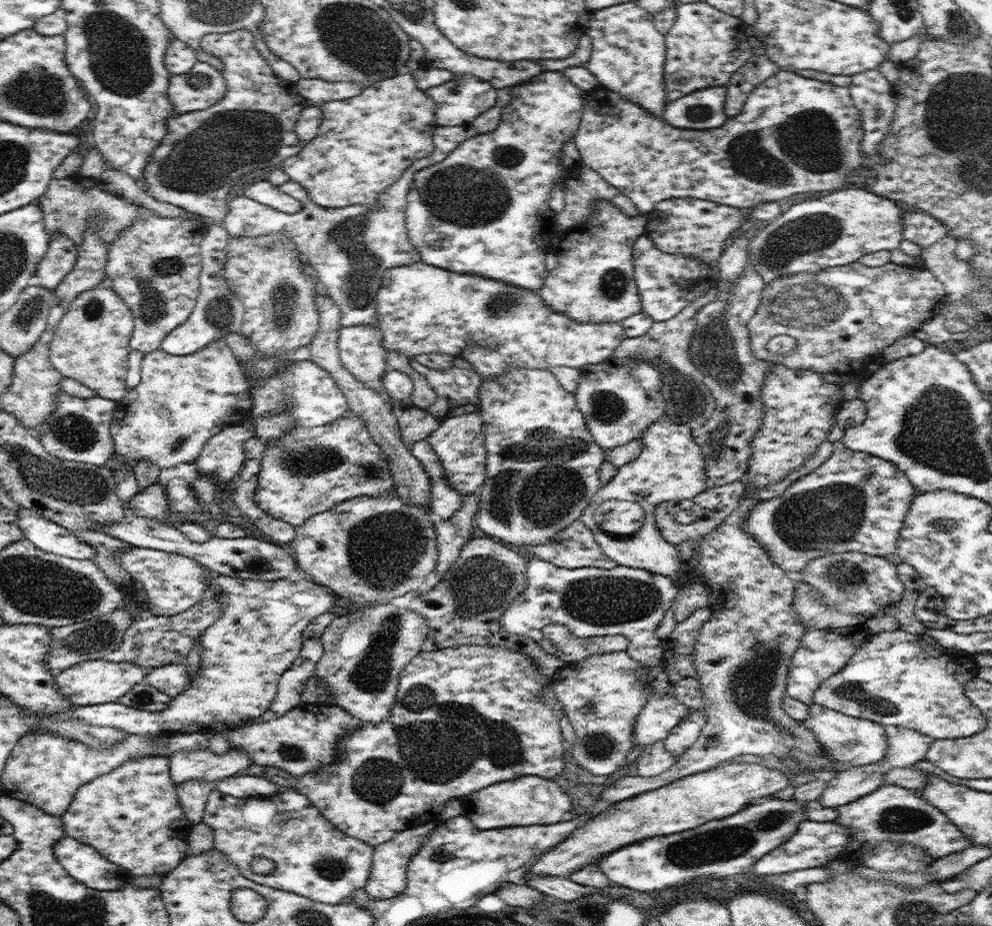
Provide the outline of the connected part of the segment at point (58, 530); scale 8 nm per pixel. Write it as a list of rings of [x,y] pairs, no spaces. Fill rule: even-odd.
[[[20,508],[18,524],[26,539],[44,552],[52,552],[76,560],[94,560],[95,548],[67,528],[44,515]]]

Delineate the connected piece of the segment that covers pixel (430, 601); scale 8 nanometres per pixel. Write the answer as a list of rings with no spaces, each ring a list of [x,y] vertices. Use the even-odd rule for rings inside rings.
[[[487,536],[470,539],[438,584],[423,596],[418,595],[412,599],[409,604],[408,609],[421,614],[429,624],[430,630],[421,651],[435,651],[458,645],[508,647],[511,651],[531,656],[543,677],[550,679],[562,668],[566,668],[562,660],[548,654],[534,639],[506,633],[502,628],[501,616],[504,611],[526,590],[527,561],[518,552]]]

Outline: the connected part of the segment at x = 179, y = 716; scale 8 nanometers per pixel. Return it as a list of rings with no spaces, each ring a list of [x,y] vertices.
[[[222,574],[221,577],[216,578],[221,588],[222,594],[225,596],[225,604],[223,604],[222,616],[212,624],[210,628],[207,628],[201,634],[201,659],[199,671],[195,674],[195,677],[191,680],[189,685],[185,685],[183,691],[175,699],[171,699],[171,703],[162,712],[148,712],[144,710],[138,710],[129,706],[126,706],[120,701],[107,702],[104,704],[95,704],[90,706],[72,705],[70,712],[66,712],[65,715],[58,716],[58,721],[82,721],[86,725],[97,725],[114,727],[114,729],[120,729],[120,731],[127,734],[135,734],[138,736],[160,736],[160,734],[166,734],[170,737],[179,734],[190,734],[190,733],[208,733],[210,731],[222,732],[222,731],[234,731],[236,728],[243,727],[252,722],[256,718],[264,715],[264,712],[270,708],[273,703],[274,697],[277,693],[277,686],[280,678],[290,665],[296,660],[299,652],[302,648],[302,631],[311,623],[312,620],[318,618],[322,613],[328,612],[334,604],[338,603],[340,596],[336,596],[334,593],[322,591],[322,587],[319,584],[313,583],[312,581],[306,581],[302,579],[298,582],[289,581],[286,578],[278,580],[248,580],[246,578],[238,578],[236,576],[228,576]]]

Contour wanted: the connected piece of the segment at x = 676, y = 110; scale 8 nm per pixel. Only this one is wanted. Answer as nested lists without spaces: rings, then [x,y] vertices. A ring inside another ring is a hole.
[[[715,86],[703,88],[682,96],[674,102],[667,103],[663,112],[663,119],[676,128],[687,128],[692,130],[708,130],[722,126],[729,116],[725,111],[727,97],[727,86]]]

